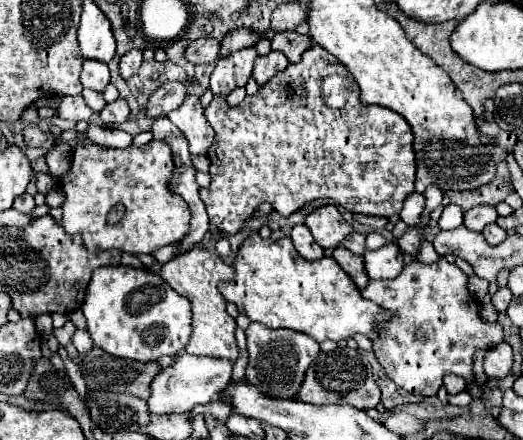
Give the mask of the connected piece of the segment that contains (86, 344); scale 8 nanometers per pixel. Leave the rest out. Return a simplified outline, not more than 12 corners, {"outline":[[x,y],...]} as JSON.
{"outline":[[86,331],[74,333],[72,343],[80,355],[92,349],[92,339]]}

